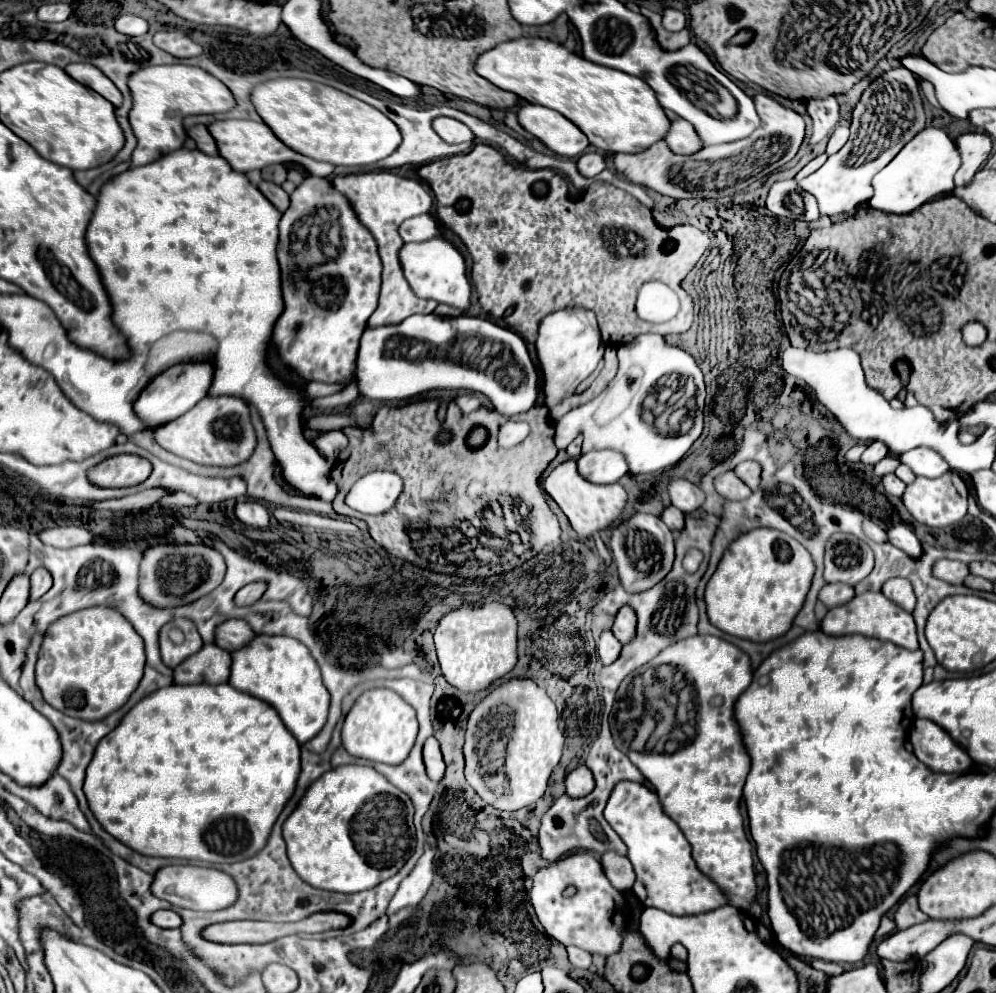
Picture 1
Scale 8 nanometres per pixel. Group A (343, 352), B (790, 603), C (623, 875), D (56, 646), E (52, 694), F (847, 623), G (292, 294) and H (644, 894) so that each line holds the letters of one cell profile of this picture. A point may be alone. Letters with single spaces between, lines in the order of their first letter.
A G
B
C
D E
F
H

